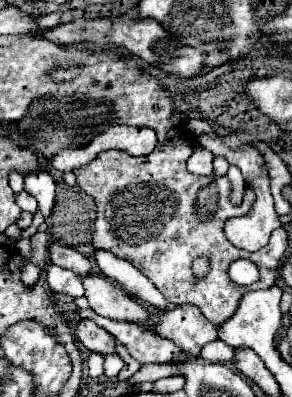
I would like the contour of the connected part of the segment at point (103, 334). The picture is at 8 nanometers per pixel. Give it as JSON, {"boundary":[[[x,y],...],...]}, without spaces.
{"boundary":[[[90,319],[80,321],[74,335],[92,353],[100,353],[100,355],[114,355],[116,353],[116,339]]]}

